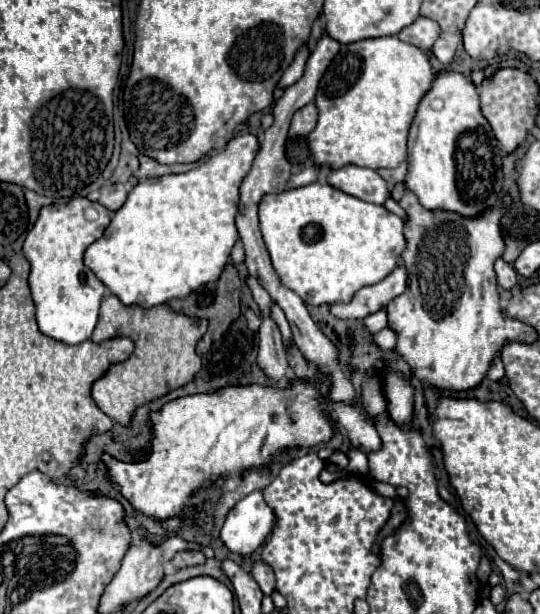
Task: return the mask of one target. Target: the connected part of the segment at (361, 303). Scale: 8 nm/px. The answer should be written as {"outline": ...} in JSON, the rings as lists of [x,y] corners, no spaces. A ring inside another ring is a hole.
{"outline":[[[398,263],[398,267],[388,277],[374,285],[362,287],[348,303],[334,303],[330,311],[340,319],[364,319],[384,309],[396,295],[402,295],[404,289],[406,289],[406,269],[402,263]]]}

